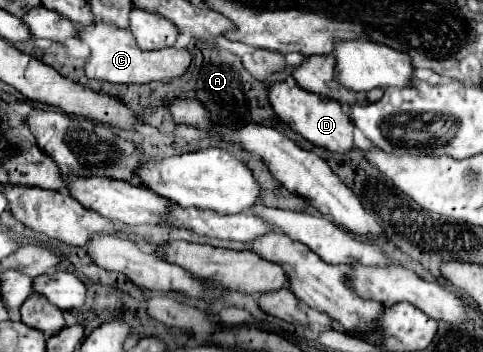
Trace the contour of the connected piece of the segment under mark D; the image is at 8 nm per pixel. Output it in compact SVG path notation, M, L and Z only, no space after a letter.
M277 82L269 88L269 102L275 108L277 116L297 134L301 134L305 140L309 140L315 146L327 148L331 152L339 152L345 154L349 152L355 144L353 144L353 120L347 118L347 114L343 112L341 104L337 100L325 98L321 94L313 94L307 92L303 88L291 88L285 82Z

